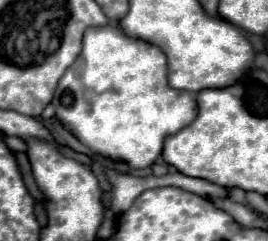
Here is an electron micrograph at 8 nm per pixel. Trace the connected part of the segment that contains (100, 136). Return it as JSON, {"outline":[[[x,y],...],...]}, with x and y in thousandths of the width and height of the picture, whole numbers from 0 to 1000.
{"outline":[[[433,95],[321,120],[306,220],[224,320],[194,436],[269,560],[366,643],[463,668],[493,701],[545,701],[604,635],[612,577],[709,519],[731,485],[731,402],[709,378],[649,378],[619,336],[619,237],[590,187],[463,154]]]}

